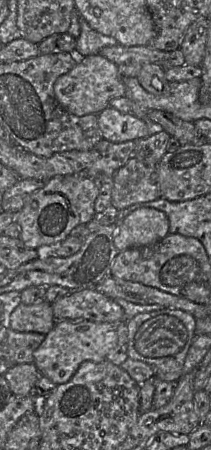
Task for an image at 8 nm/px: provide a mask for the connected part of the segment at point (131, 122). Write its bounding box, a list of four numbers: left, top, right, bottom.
[97,106,149,143]

